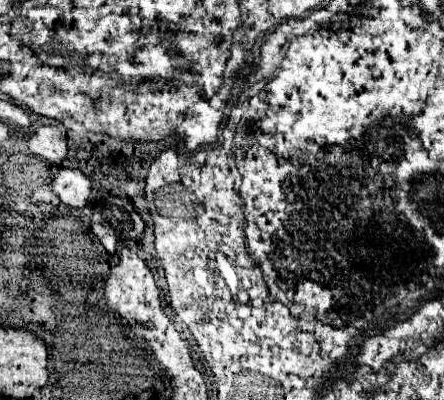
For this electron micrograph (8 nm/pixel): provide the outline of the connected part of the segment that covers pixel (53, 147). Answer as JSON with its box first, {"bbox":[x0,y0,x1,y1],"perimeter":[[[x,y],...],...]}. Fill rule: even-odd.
{"bbox":[28,125,68,163],"perimeter":[[[42,125],[42,127],[32,129],[32,133],[28,135],[28,149],[32,155],[42,157],[50,163],[64,161],[68,153],[66,137],[62,129],[54,125]]]}

